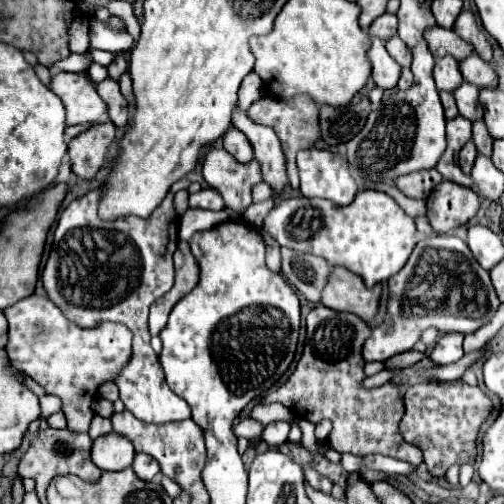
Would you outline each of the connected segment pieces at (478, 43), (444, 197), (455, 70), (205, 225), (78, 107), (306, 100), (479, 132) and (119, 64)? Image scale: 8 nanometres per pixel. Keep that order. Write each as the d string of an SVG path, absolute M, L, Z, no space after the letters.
M463 11L463 13L457 17L457 21L455 21L455 25L453 25L453 31L455 31L461 39L469 41L469 43L475 47L475 53L477 53L483 61L487 61L487 63L491 61L491 53L493 53L491 43L487 41L485 31L479 27L479 23L477 23L477 19L475 19L475 15L473 15L471 11Z
M441 181L427 199L427 219L437 235L465 225L479 209L479 195L471 187Z
M449 55L439 59L435 63L435 69L433 69L433 79L435 79L439 91L453 93L463 83L463 75L459 71L459 63L453 57L449 57Z
M189 209L181 219L179 219L179 239L189 241L193 233L213 229L221 223L225 223L229 217L227 209L221 211L207 211L207 209Z
M57 73L51 77L49 89L53 89L63 101L67 109L67 125L95 123L107 111L105 101L83 73Z
M297 95L289 101L285 99L275 99L275 97L261 97L259 101L255 101L249 111L247 111L249 119L259 123L259 125L267 125L271 127L281 145L283 145L283 153L287 157L287 175L289 175L289 181L291 181L291 187L295 191L299 191L299 174L296 165L297 151L301 149L307 149L307 147L313 147L315 141L319 139L321 131L319 131L319 107L315 103L311 103L311 97L307 95Z
M483 121L473 123L473 143L477 147L477 153L489 157L491 155L491 145L493 145L493 137L489 135L487 127Z
M115 53L115 59L107 65L107 71L109 71L109 77L113 77L113 79L119 81L119 77L127 71L127 61L125 61L125 57L123 57L121 53Z

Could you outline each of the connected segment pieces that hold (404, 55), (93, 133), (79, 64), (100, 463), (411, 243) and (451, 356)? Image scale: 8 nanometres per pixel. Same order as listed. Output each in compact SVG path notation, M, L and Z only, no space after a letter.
M395 35L391 39L385 41L385 47L389 51L389 55L401 65L401 67L409 67L411 65L411 51L407 49L407 45Z
M111 121L95 123L69 143L71 169L77 177L91 179L103 165L107 147L115 139L115 125Z
M73 53L73 55L69 55L67 59L57 61L57 63L53 65L53 71L55 71L55 69L57 69L57 71L85 71L89 63L91 63L89 53L85 53L85 55Z
M115 431L101 435L93 441L91 449L91 461L101 471L119 471L131 467L135 457L135 449L129 443L129 439L117 435Z
M367 189L357 193L355 201L339 207L327 199L295 197L279 201L265 219L265 229L279 245L313 253L327 259L331 265L341 265L357 273L367 287L387 281L409 259L415 247L415 223L387 193Z
M443 333L431 351L431 359L441 365L455 363L457 359L463 357L464 337L465 335L461 333Z

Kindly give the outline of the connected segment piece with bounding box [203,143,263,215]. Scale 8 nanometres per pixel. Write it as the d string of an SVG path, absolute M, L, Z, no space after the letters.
M215 143L209 149L203 161L203 177L211 187L215 187L223 195L225 207L233 209L239 215L243 215L245 209L253 203L253 183L263 181L255 159L247 165L241 165L221 147L221 143Z

